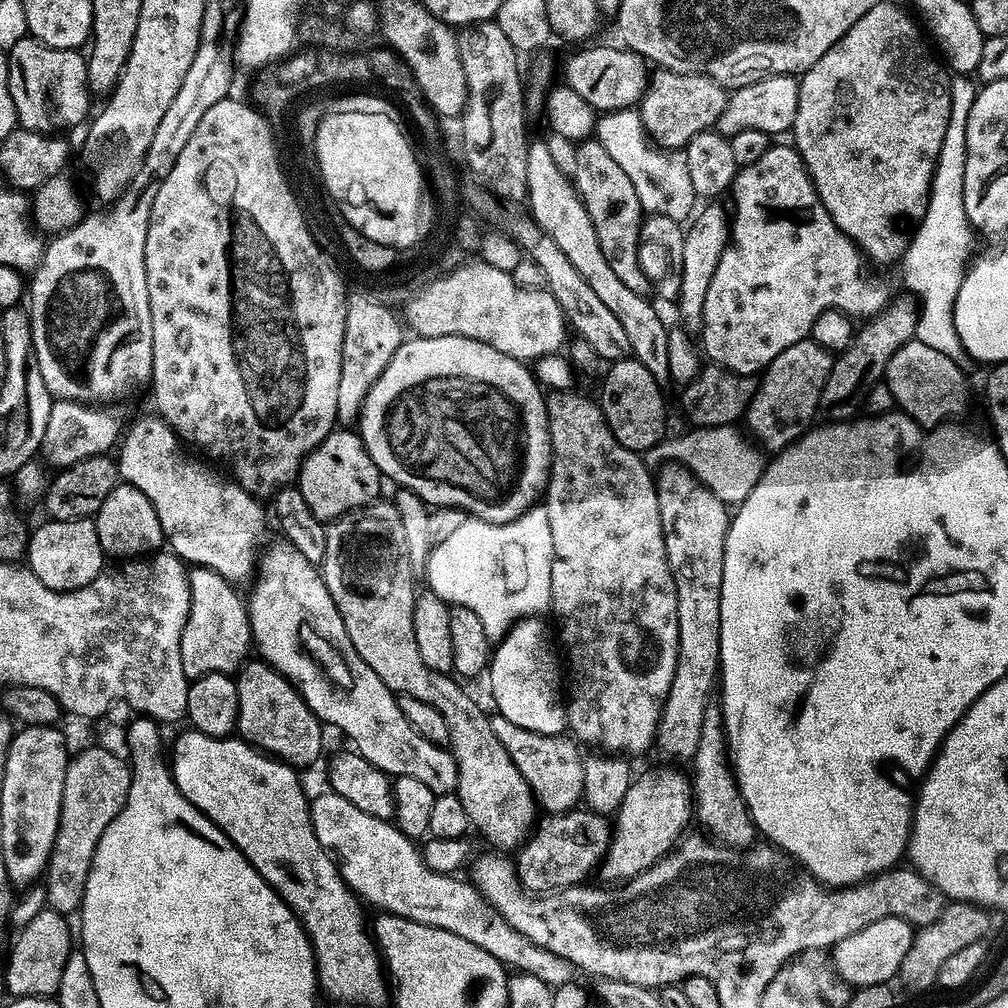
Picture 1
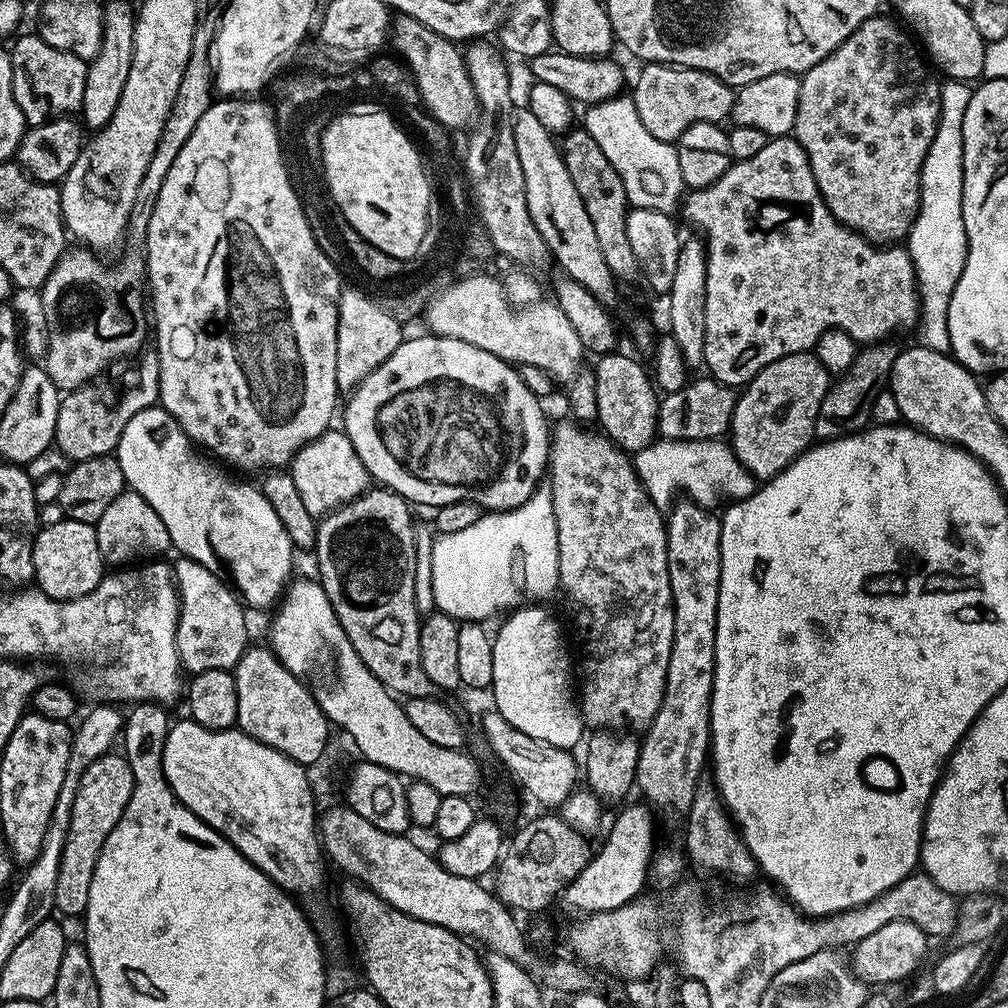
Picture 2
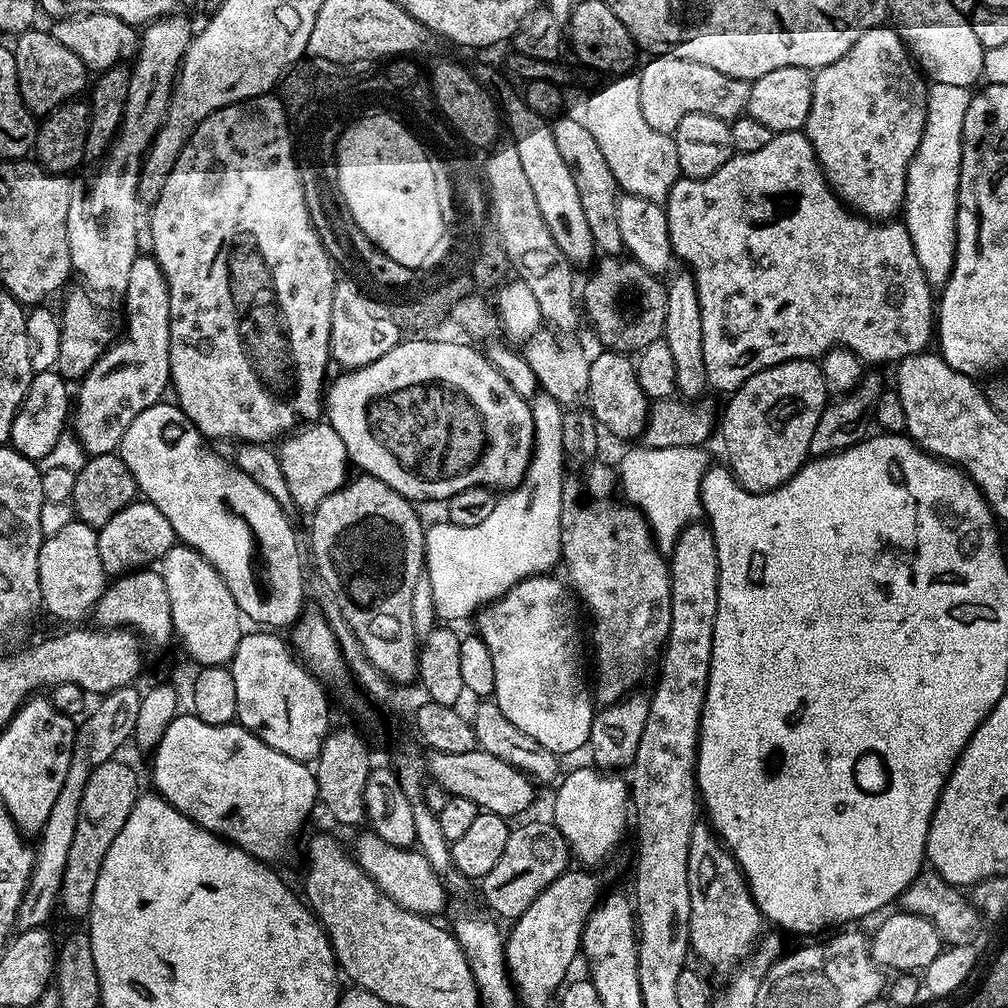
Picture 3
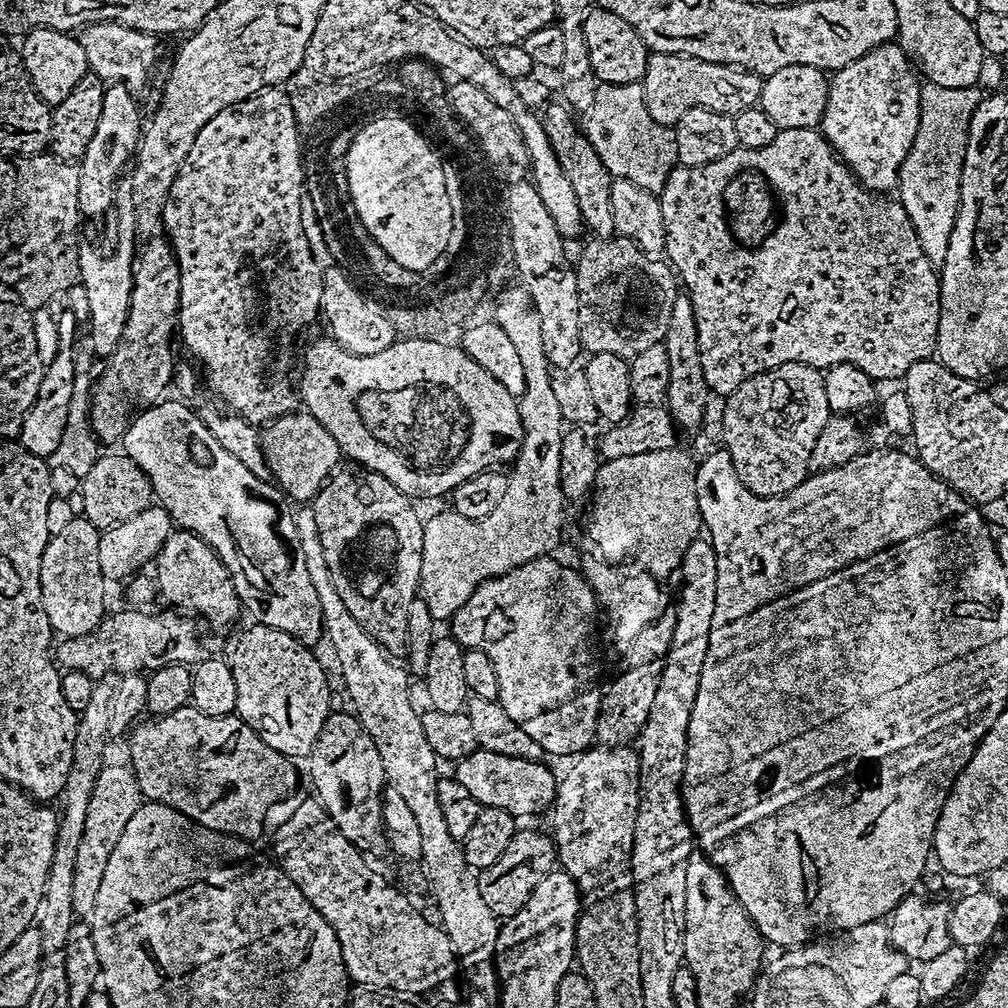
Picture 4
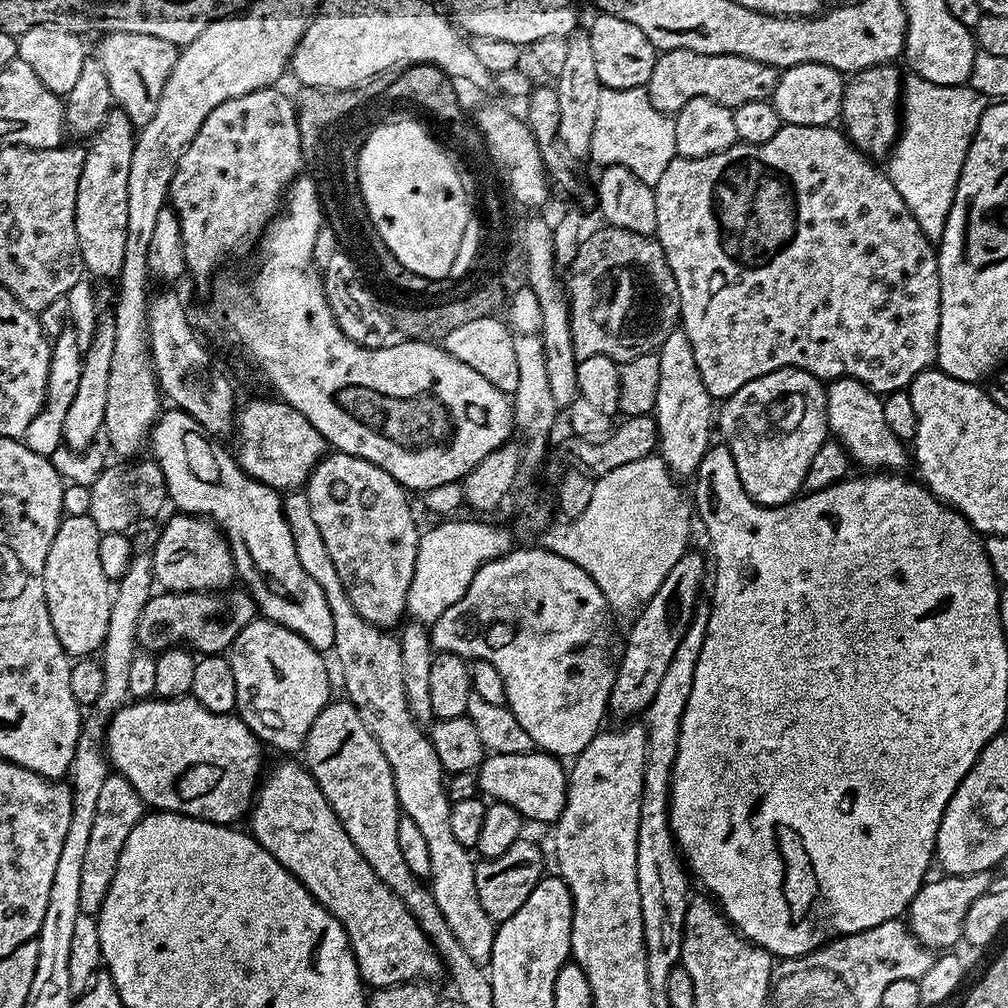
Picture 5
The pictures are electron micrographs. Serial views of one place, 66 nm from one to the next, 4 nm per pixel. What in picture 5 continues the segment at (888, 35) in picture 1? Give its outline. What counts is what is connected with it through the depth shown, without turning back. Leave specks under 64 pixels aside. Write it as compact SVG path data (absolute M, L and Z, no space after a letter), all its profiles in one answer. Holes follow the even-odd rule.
M891 63L864 68L844 85L844 97L838 115L842 131L861 152L872 158L889 155L902 127L902 75L896 67L895 63Z

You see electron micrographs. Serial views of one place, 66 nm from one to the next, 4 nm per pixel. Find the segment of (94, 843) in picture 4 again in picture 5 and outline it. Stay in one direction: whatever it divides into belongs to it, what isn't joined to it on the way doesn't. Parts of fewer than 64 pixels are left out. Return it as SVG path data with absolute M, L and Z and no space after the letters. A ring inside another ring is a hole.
M109 774L102 791L98 794L98 806L94 810L94 827L90 830L86 859L82 861L82 883L78 902L83 915L96 916L99 913L106 898L106 890L110 890L114 870L118 866L118 854L122 854L122 846L126 846L130 830L134 830L134 826L138 826L145 815L146 805L134 790L134 786L130 786L127 778L119 774Z

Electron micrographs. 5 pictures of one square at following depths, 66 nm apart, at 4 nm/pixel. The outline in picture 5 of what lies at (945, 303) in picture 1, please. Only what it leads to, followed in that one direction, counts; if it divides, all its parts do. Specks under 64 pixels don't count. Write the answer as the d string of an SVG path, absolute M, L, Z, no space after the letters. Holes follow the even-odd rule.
M909 75L903 81L902 127L887 157L886 171L888 177L894 182L894 190L902 194L902 202L906 202L910 214L914 214L914 222L922 226L922 234L926 234L928 240L938 242L946 230L946 218L954 202L958 178L962 174L962 166L966 162L970 142L989 103L988 97L968 84L938 86L934 82L926 82L926 78L914 75Z

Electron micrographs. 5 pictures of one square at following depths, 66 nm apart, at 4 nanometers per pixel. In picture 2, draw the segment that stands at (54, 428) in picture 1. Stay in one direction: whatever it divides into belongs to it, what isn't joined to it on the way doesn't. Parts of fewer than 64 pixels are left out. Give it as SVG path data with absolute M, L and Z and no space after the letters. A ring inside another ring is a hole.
M148 351L139 353L140 365L136 368L132 388L115 388L105 378L97 378L90 384L65 391L61 395L54 444L69 461L79 462L113 455L122 438L122 430L126 430L126 422L130 422L138 410L146 410L157 403L160 394L160 357L155 351Z

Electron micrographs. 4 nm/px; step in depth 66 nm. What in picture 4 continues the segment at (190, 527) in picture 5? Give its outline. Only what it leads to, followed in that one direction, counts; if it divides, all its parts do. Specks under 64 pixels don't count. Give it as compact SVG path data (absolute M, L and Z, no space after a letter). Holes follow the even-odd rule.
M173 530L154 559L155 566L154 579L158 596L161 601L164 599L168 603L165 605L183 610L201 621L209 620L220 628L230 627L242 616L240 599L226 566L220 561L216 551L193 532Z

